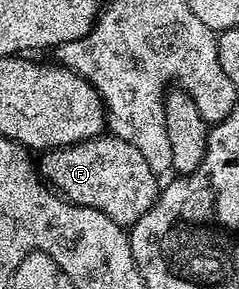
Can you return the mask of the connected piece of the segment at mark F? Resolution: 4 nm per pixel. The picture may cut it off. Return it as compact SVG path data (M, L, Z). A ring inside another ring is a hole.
M101 134L95 136L93 140L83 140L65 148L45 151L41 156L44 157L41 160L39 157L38 164L42 169L43 179L65 200L69 200L72 204L90 206L94 210L102 210L102 214L106 214L106 218L114 218L114 222L119 224L125 226L136 224L138 218L142 218L142 214L150 211L154 202L160 197L161 181L156 181L159 180L158 174L154 170L150 170L150 162L146 162L146 158L142 158L142 150L130 146L130 142L117 136Z

